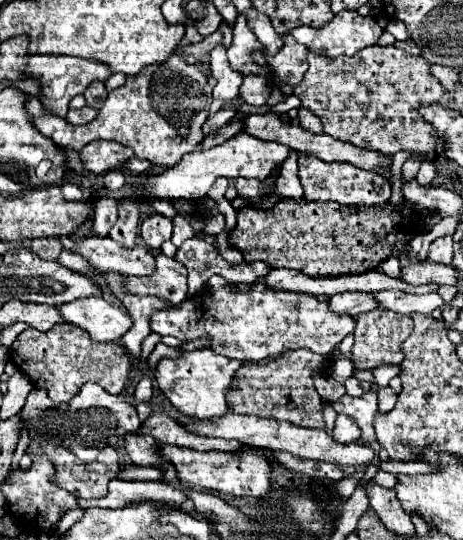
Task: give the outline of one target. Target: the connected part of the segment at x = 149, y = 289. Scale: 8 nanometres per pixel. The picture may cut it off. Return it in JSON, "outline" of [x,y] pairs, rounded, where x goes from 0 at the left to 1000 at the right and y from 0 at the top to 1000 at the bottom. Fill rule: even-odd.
{"outline":[[[341,472],[337,506],[328,513],[272,513],[272,535],[294,546],[337,546],[363,561],[384,565],[402,554],[402,494],[384,483]]]}

